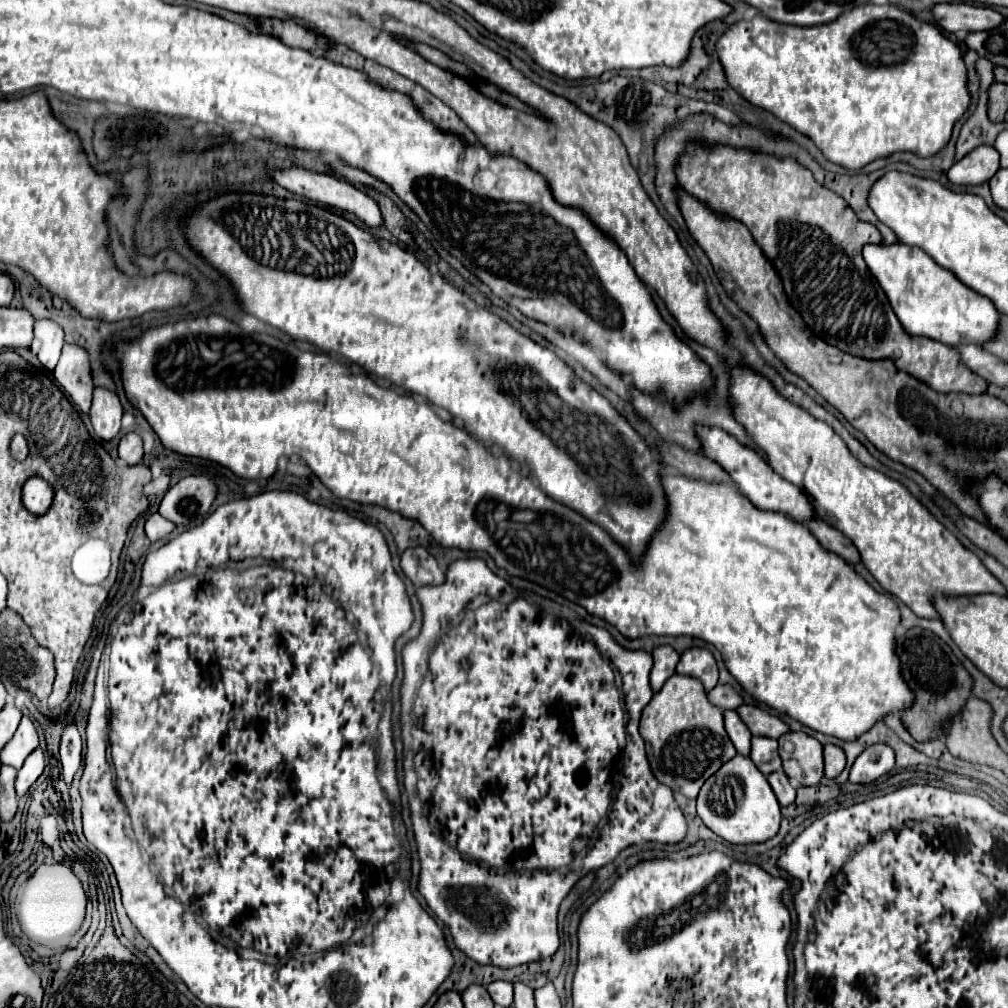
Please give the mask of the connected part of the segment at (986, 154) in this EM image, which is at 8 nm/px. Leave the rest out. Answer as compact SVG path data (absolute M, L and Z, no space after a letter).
M979 146L971 150L963 160L955 162L947 170L947 178L953 184L973 186L989 182L991 176L999 170L999 154L993 146Z

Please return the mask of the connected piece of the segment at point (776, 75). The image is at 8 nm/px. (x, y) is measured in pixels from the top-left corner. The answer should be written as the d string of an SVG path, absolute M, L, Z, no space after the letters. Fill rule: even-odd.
M863 4L863 6L857 6L857 8L849 10L849 12L843 12L831 24L819 24L819 26L807 26L807 28L789 26L789 24L775 24L771 20L763 20L761 16L755 16L751 20L739 20L733 26L729 26L719 36L715 48L717 48L719 62L723 66L725 78L727 78L727 82L731 84L731 88L735 92L739 92L749 104L771 112L781 122L789 124L797 132L811 138L815 142L815 146L823 152L823 156L829 162L839 164L839 166L843 166L847 170L861 170L869 162L873 162L877 158L887 158L887 156L891 156L895 152L913 152L913 154L917 154L921 158L935 156L949 142L953 124L959 120L959 116L969 106L967 70L965 70L965 64L963 64L963 58L961 58L961 52L959 52L957 44L953 44L949 38L945 38L933 24L921 22L915 16L911 16L907 10L903 10L899 6L893 6L893 4L885 4L885 6Z

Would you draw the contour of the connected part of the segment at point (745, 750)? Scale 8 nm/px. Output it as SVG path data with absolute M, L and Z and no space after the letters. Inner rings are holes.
M725 710L725 730L741 756L749 756L751 750L751 732L739 718L735 710Z

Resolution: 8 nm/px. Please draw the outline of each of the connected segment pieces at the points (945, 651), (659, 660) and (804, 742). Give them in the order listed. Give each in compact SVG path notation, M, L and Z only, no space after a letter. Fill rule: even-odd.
M907 630L901 636L901 642L895 642L895 652L901 664L901 674L915 694L915 702L901 712L901 722L915 740L929 740L933 730L939 730L939 720L947 720L951 712L963 708L963 700L971 694L971 676L967 676L967 670L955 658L951 648L929 630Z
M659 646L653 650L653 670L651 670L651 688L659 692L667 678L675 674L675 666L679 662L679 654L671 646Z
M789 732L785 740L793 742L793 754L781 754L785 774L799 786L815 786L823 778L823 746L805 732Z

